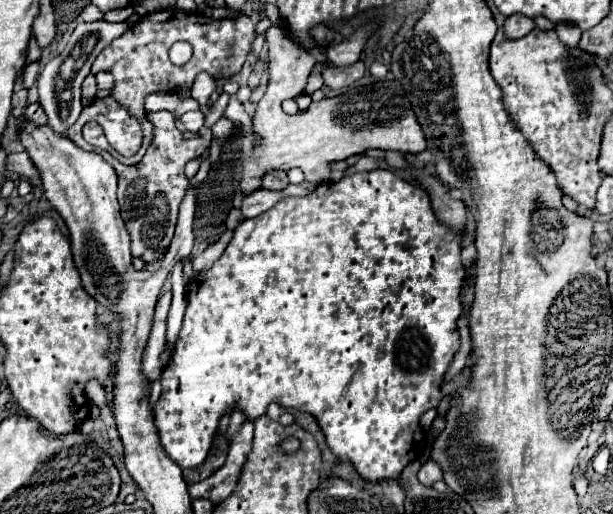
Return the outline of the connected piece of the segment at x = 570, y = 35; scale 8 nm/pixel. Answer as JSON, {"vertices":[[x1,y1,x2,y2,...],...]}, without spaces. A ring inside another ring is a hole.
{"vertices":[[560,23,560,25,556,25,556,33,558,33,560,41,566,43,568,47,576,47,578,41,580,41,580,35,582,35,582,31,576,25,572,25,572,23]]}

